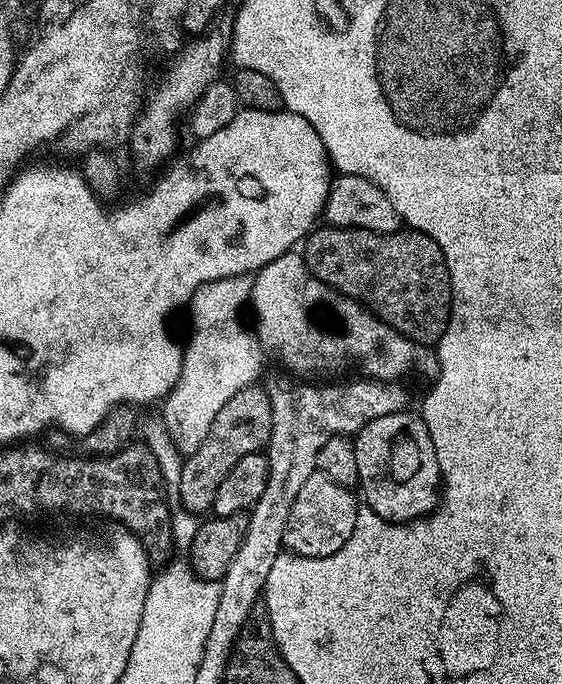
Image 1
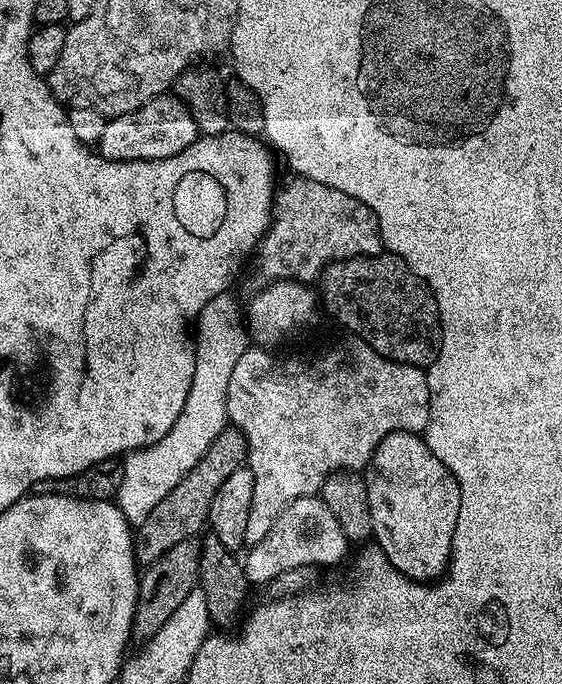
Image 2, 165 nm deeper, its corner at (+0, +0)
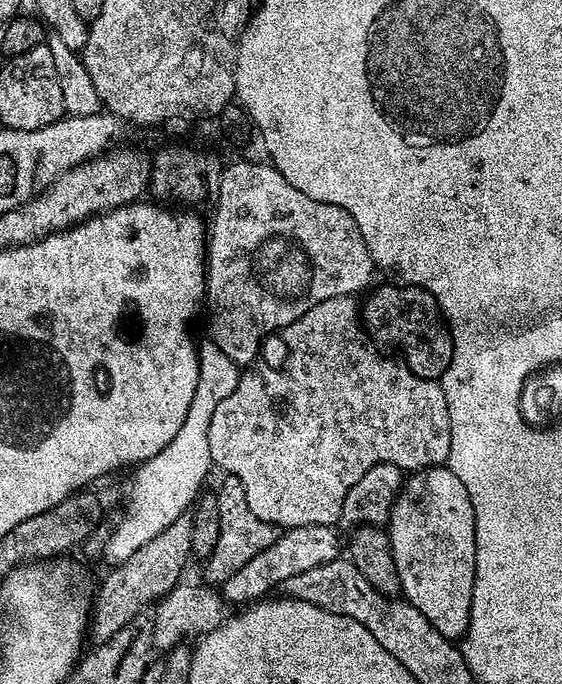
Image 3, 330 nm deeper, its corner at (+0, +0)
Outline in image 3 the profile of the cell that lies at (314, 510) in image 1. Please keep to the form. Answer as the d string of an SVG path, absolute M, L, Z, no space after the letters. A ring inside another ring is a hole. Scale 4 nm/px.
M311 524L281 531L262 554L254 554L242 570L230 574L222 585L222 595L229 605L244 606L251 602L259 602L283 585L286 578L294 578L294 574L306 574L306 570L314 570L314 566L322 566L326 562L337 559L342 552L342 540L336 537L337 529L331 524Z

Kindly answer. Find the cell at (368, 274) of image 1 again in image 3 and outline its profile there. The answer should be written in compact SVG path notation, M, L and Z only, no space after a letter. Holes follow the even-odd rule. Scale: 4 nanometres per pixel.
M391 283L381 288L373 287L363 297L363 326L381 352L391 354L399 363L418 374L418 378L439 381L450 366L452 357L452 334L440 306L424 288L417 288L415 284Z

